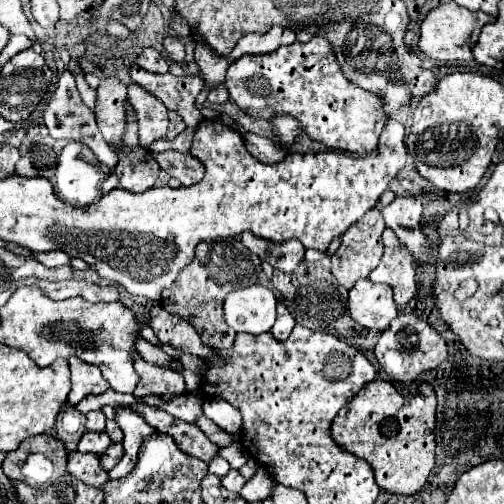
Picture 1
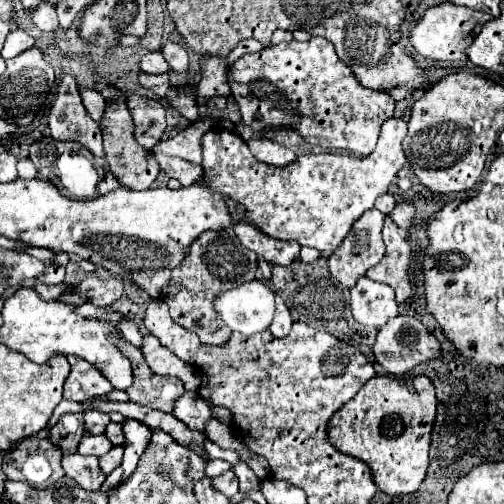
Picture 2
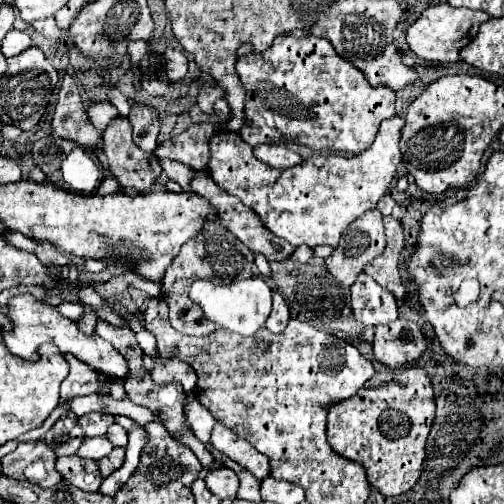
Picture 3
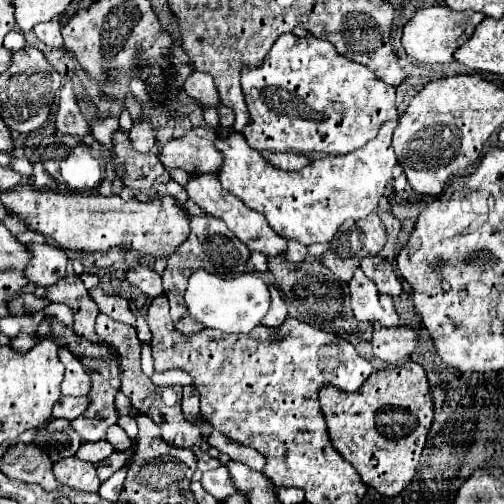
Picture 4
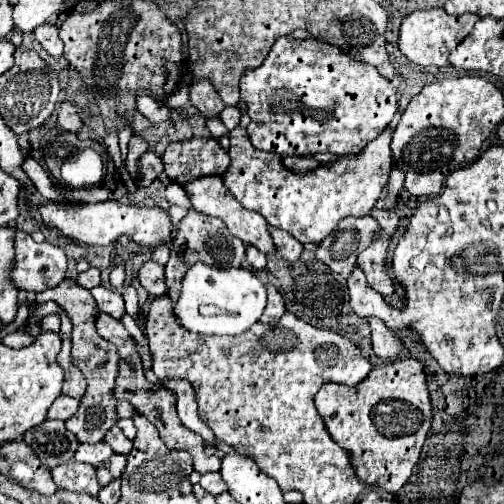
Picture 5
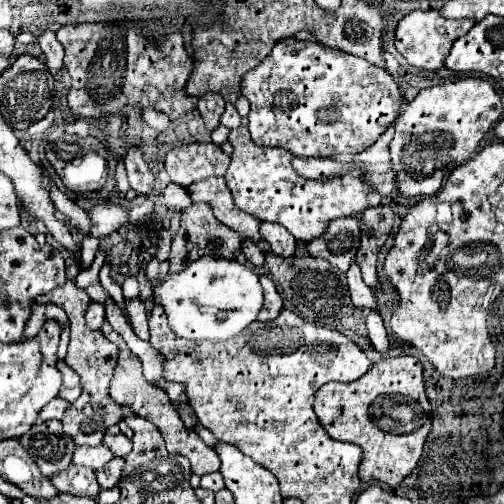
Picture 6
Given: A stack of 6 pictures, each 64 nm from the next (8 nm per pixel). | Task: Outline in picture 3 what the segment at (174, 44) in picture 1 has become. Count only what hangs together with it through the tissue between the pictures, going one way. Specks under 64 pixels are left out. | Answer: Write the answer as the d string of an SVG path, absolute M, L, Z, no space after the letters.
M166 48L164 58L166 58L166 74L168 74L168 78L172 82L186 76L186 72L188 72L188 58L184 56L184 52L180 52L176 48Z

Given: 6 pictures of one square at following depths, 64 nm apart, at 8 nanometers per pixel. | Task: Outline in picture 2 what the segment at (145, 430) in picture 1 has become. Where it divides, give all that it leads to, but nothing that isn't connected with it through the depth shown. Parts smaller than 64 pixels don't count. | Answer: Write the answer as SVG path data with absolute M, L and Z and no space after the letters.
M124 420L122 430L126 436L124 458L122 458L122 464L118 468L114 468L112 474L106 478L106 482L102 484L102 492L106 492L106 488L112 488L114 484L120 484L120 480L126 480L136 470L138 458L144 452L144 448L148 446L150 432L152 432L146 424L142 424L138 420Z

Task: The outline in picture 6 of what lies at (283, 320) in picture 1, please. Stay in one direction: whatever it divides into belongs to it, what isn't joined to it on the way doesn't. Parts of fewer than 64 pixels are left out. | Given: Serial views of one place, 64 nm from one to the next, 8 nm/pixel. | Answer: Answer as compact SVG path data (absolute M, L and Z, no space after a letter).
M260 276L260 282L264 288L264 308L260 310L258 320L268 322L268 320L274 320L282 312L282 298L280 298L274 282L268 276Z

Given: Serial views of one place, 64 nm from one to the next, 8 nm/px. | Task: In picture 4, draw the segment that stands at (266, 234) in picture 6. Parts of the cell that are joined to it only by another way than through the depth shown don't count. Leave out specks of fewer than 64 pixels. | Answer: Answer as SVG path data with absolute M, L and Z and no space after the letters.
M288 242L288 250L286 250L286 260L290 262L302 262L308 256L308 248L296 242Z

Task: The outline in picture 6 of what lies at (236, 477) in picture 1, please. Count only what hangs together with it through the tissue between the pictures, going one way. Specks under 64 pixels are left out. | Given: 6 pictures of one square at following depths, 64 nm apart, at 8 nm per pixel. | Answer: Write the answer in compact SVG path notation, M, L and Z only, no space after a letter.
M214 472L214 474L202 476L200 486L206 488L206 490L210 490L210 492L220 492L224 488L224 478L220 476L220 472Z

